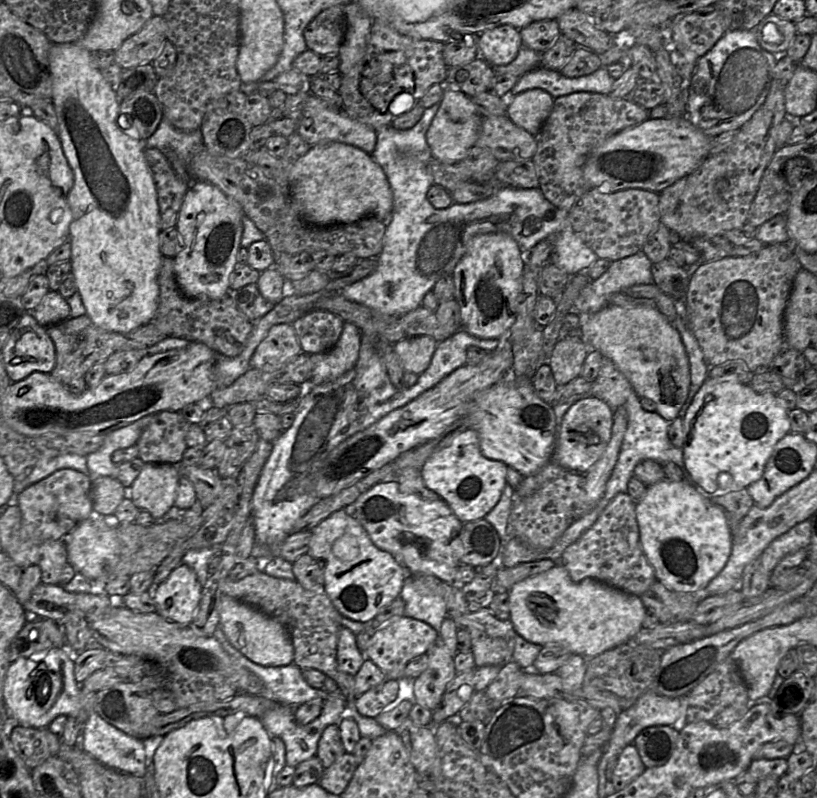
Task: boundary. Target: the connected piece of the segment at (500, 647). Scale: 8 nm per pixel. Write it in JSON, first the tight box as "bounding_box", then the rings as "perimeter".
{"bounding_box":[451,607,518,668],"perimeter":[[[487,607],[451,618],[458,630],[463,629],[471,636],[471,651],[476,668],[503,667],[512,660],[518,633],[510,619],[499,620]]]}

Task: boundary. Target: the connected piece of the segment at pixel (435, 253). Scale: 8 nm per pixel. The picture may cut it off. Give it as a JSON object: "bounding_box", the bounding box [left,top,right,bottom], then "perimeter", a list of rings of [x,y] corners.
{"bounding_box":[341,103,598,315],"perimeter":[[[439,103],[426,108],[419,122],[412,128],[399,130],[392,125],[377,131],[377,142],[371,157],[383,169],[393,193],[393,211],[387,222],[383,239],[383,249],[377,257],[375,271],[341,290],[342,295],[352,301],[386,315],[399,315],[421,306],[423,297],[431,291],[435,283],[444,275],[452,272],[465,254],[467,247],[477,235],[488,233],[506,233],[519,245],[523,253],[529,252],[540,241],[552,238],[554,249],[549,262],[569,276],[586,272],[598,259],[593,250],[573,231],[568,221],[568,212],[555,207],[542,194],[539,188],[521,189],[500,186],[489,198],[469,204],[454,202],[445,209],[434,208],[427,199],[427,192],[433,184],[429,171],[432,158],[431,149],[426,140],[426,133],[439,109]]]}

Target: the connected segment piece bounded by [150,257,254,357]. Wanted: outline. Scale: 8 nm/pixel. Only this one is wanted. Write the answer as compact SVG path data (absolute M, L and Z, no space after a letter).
M169 257L162 258L158 285L159 306L150 323L154 323L167 337L203 343L219 356L236 357L243 351L254 322L239 310L233 291L218 300L200 300L184 296L176 281L174 258Z

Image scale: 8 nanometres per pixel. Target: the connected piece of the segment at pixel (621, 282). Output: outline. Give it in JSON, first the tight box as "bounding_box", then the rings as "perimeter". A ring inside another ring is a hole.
{"bounding_box":[576,251,654,314],"perimeter":[[[642,251],[626,258],[610,263],[608,270],[599,278],[590,282],[588,287],[584,287],[580,292],[576,305],[581,313],[593,314],[608,304],[608,299],[614,293],[623,292],[625,289],[638,284],[654,284],[651,267],[652,262]]]}

